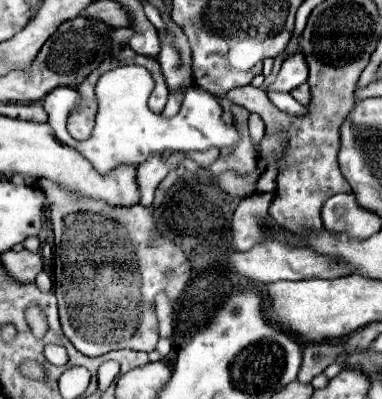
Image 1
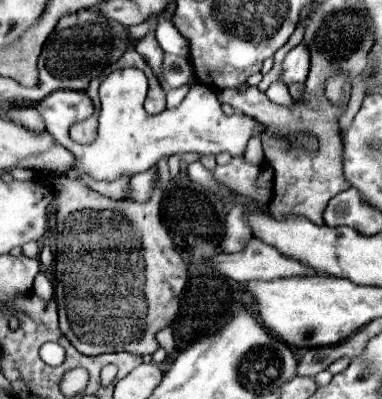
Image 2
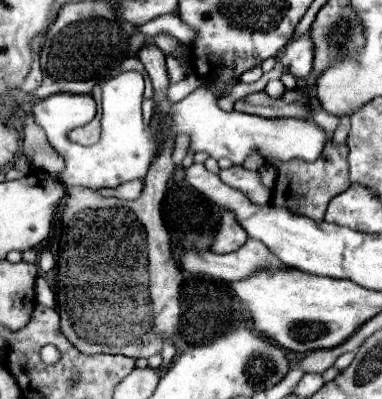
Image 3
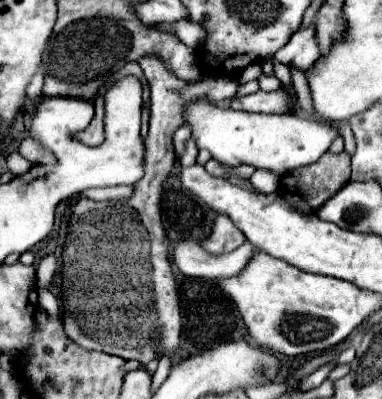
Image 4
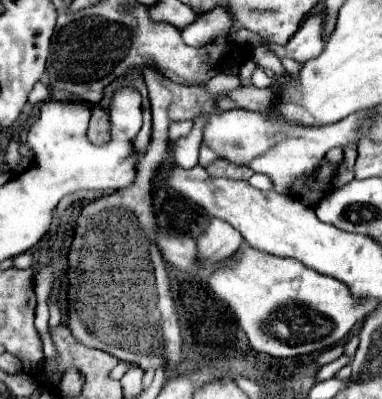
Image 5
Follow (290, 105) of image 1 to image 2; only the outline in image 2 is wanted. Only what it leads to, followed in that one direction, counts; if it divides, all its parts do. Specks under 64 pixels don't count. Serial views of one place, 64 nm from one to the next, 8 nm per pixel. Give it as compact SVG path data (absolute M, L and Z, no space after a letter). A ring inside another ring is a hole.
M272 82L270 88L266 90L266 94L276 104L284 104L284 106L286 104L292 104L292 96L288 94L288 88L284 84L280 84L280 82Z

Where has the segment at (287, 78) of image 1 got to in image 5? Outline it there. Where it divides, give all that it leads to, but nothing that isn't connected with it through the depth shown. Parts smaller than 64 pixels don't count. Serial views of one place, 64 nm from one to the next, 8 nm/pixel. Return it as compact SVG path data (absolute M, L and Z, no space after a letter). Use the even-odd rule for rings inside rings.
M314 12L302 22L298 32L288 40L286 46L280 48L279 45L271 44L269 48L278 54L278 58L290 56L296 62L304 64L306 60L316 58L322 52L324 48L322 34L324 34L324 12Z

